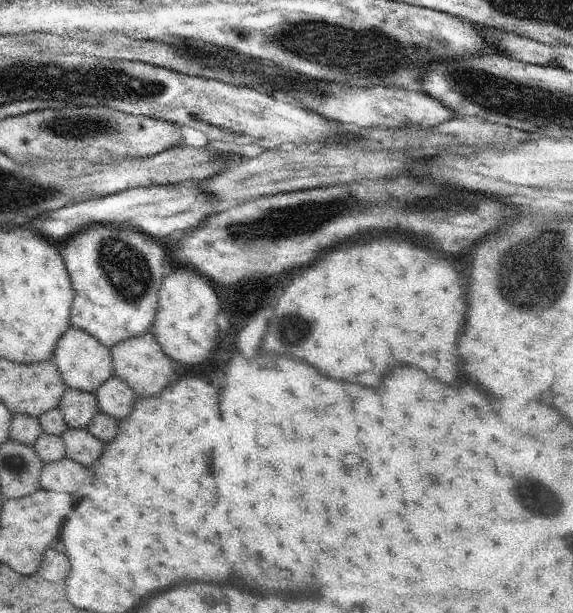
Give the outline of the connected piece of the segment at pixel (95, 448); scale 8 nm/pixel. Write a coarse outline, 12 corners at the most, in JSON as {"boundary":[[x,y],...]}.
{"boundary":[[68,428],[61,438],[67,458],[94,466],[105,443],[88,428]]}

